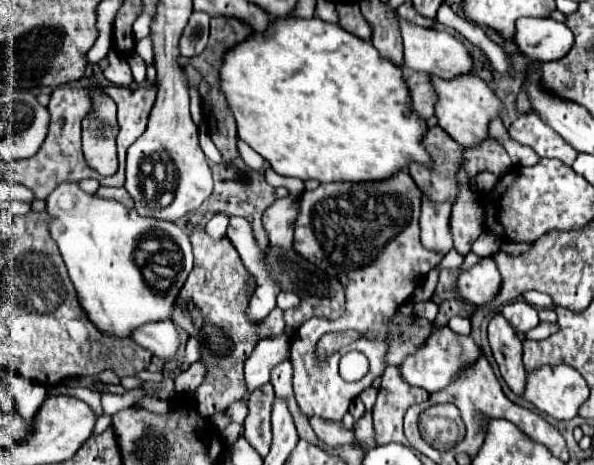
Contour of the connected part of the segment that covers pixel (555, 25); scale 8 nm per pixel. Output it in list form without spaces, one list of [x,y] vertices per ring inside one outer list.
[[[531,19],[517,21],[515,45],[533,59],[555,61],[567,55],[573,47],[573,33],[565,23],[555,19]]]

